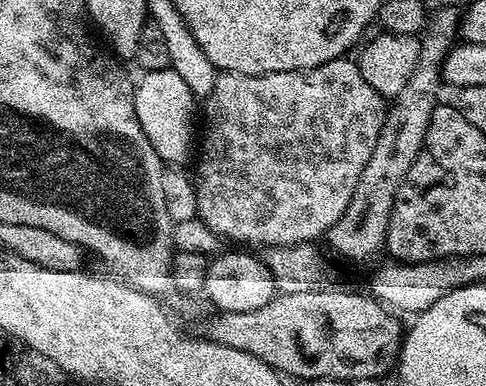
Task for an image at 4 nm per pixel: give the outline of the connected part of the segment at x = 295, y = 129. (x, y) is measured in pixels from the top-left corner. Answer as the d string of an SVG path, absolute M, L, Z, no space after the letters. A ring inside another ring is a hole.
M341 58L331 60L317 68L309 68L298 72L275 72L274 74L262 74L261 76L243 76L242 74L234 74L233 72L220 72L214 82L214 90L210 90L210 94L202 104L202 124L204 120L204 141L199 141L198 156L200 152L200 161L196 164L196 172L194 171L194 183L196 186L196 197L198 198L198 210L196 215L209 230L215 232L217 236L225 241L237 240L237 245L252 246L248 244L264 244L263 246L290 246L291 244L306 244L309 242L319 241L326 233L332 229L334 222L338 222L338 218L342 218L342 210L346 210L346 206L350 206L350 194L354 194L354 186L358 186L358 174L362 174L366 162L370 162L370 154L374 154L374 145L378 142L378 134L382 134L382 126L384 125L384 113L386 111L385 97L378 94L378 90L374 90L374 86L370 86L370 82L366 82L366 78L362 78L359 63L352 58Z

